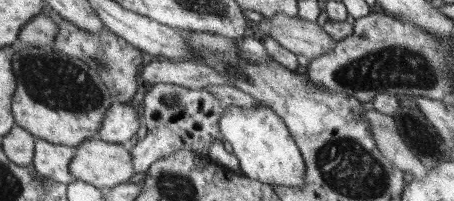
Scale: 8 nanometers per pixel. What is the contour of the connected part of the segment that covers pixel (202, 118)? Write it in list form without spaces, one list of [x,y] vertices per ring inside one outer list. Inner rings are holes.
[[[158,84],[148,86],[144,94],[144,110],[142,124],[146,126],[146,136],[136,146],[128,146],[134,162],[134,174],[146,172],[156,160],[170,156],[176,150],[190,150],[194,154],[210,154],[210,146],[214,140],[222,142],[220,120],[226,110],[214,94],[208,90],[190,90],[176,84]]]

